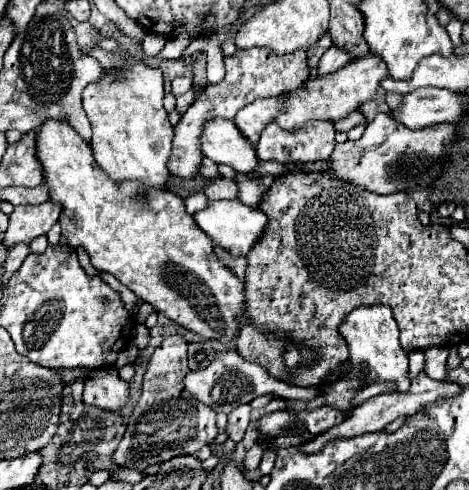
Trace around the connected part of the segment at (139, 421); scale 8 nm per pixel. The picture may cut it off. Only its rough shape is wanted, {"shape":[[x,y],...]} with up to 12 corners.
{"shape":[[183,336],[155,348],[115,464],[143,470],[217,438],[183,388]]}

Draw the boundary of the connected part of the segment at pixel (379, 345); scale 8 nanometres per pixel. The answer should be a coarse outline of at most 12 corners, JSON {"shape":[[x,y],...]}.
{"shape":[[389,306],[349,312],[341,334],[367,384],[409,392],[407,354]]}

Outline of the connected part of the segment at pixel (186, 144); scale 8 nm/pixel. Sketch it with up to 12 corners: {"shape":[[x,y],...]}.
{"shape":[[267,48],[225,58],[205,86],[175,126],[169,172],[201,172],[201,132],[257,98],[297,90],[307,54]]}

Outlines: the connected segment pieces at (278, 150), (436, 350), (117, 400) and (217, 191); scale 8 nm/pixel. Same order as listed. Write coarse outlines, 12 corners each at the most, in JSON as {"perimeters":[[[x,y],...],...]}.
{"perimeters":[[[331,122],[261,132],[257,158],[279,164],[327,160],[335,148]],[[449,348],[425,350],[425,374],[447,378]],[[95,370],[85,382],[83,404],[121,410],[129,384],[117,372]],[[217,176],[205,194],[209,200],[235,200],[237,184]]]}

